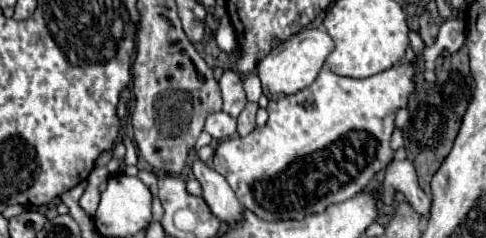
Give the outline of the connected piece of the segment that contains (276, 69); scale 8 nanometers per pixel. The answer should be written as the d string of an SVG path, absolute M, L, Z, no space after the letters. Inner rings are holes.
M308 27L308 29L292 35L292 39L276 45L272 49L272 53L266 55L258 63L258 69L256 69L258 77L262 81L264 93L266 95L292 95L292 93L298 93L300 89L308 87L318 77L332 47L334 47L334 41L330 39L330 35L316 27Z

